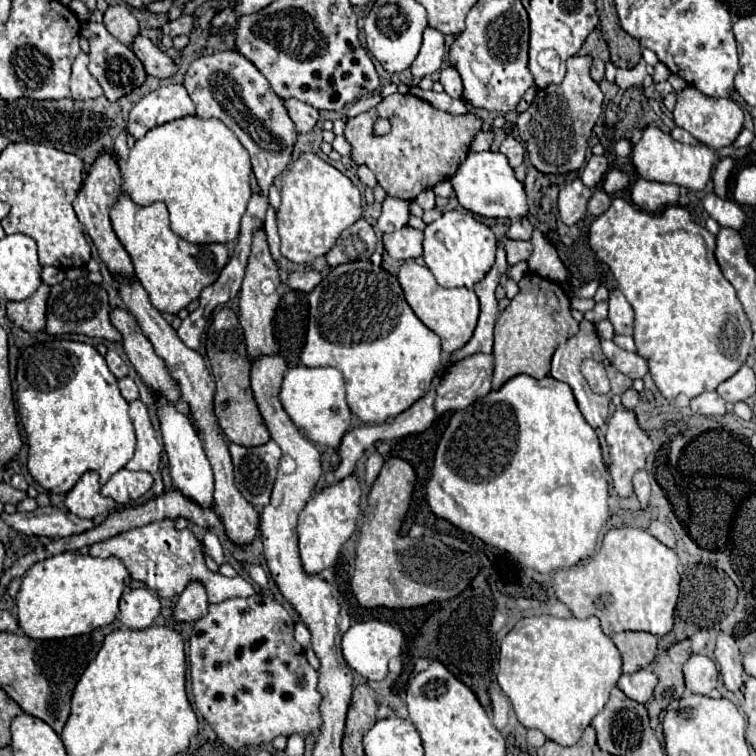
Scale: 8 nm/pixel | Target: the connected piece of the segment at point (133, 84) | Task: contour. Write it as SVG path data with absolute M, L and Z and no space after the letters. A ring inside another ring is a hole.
M86 22L82 28L82 36L88 38L90 42L90 64L88 70L92 72L92 76L98 80L98 84L104 90L104 96L108 100L120 100L122 96L126 96L128 92L136 90L140 84L144 84L146 80L146 70L142 66L142 62L136 58L136 54L124 46L118 38L114 38L104 24L98 22Z

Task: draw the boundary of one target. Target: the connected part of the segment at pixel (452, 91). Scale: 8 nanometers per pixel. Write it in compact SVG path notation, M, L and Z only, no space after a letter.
M448 66L440 72L440 84L444 86L444 92L452 98L462 98L462 80L456 68Z

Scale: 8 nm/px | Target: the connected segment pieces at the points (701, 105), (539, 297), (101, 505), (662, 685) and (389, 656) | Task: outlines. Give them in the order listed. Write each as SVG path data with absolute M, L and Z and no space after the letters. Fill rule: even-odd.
M686 86L682 92L678 92L678 104L674 108L674 122L676 126L688 130L702 144L710 148L724 148L724 146L730 146L740 134L742 124L744 124L744 112L730 98L710 98L702 94L698 88Z
M526 274L520 282L520 292L512 298L508 308L500 314L494 328L494 376L492 390L518 374L544 378L550 372L550 360L562 340L578 332L578 322L570 314L570 298L562 286L538 274Z
M88 470L78 480L78 484L66 494L66 508L80 518L96 518L116 508L116 502L100 494L98 474Z
M682 640L658 654L650 664L652 672L658 676L658 686L654 688L652 698L646 702L650 718L658 718L658 714L672 702L680 700L684 694L684 678L682 666L690 658L690 640Z
M377 619L358 622L358 624L350 626L348 632L342 636L342 652L344 652L344 658L352 670L356 670L358 674L362 674L368 680L382 680L382 678L390 676L388 660L402 659L400 653L404 638L403 631L388 622Z

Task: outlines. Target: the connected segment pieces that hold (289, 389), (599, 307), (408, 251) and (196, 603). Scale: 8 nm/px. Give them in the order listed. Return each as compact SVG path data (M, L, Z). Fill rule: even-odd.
M292 366L280 386L280 402L288 414L288 418L296 424L296 428L312 442L324 444L330 448L338 448L342 436L350 428L352 412L346 404L344 394L344 380L342 372L332 366Z
M598 302L590 312L584 314L584 318L590 320L592 324L598 324L600 320L606 318L606 314L608 314L608 304L606 304L606 302Z
M404 226L392 234L382 236L386 252L396 260L412 260L422 256L422 232Z
M192 580L180 594L180 600L174 608L174 620L176 622L196 622L206 614L206 610L208 610L206 588L198 580Z

